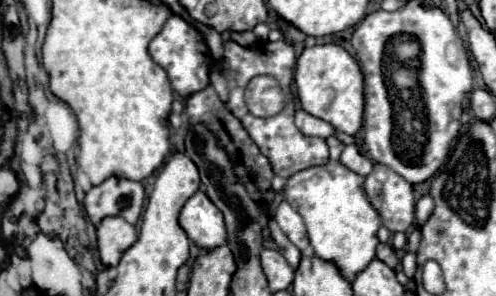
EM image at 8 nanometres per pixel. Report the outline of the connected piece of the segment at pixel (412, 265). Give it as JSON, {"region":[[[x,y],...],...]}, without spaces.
{"region":[[[407,251],[407,255],[403,257],[401,265],[403,265],[403,273],[407,275],[407,279],[413,279],[415,269],[417,269],[417,259],[415,259],[415,253],[409,253],[409,251]]]}

